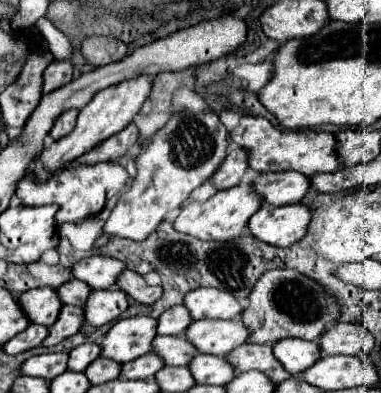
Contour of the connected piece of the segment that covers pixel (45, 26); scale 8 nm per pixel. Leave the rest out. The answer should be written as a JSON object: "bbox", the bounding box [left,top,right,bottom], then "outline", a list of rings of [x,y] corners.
{"bbox":[35,16,71,60],"outline":[[[41,16],[37,22],[35,22],[35,28],[41,32],[41,36],[47,40],[49,44],[49,50],[51,54],[57,58],[57,60],[69,60],[71,58],[71,44],[67,40],[67,36],[57,30],[45,16]]]}

